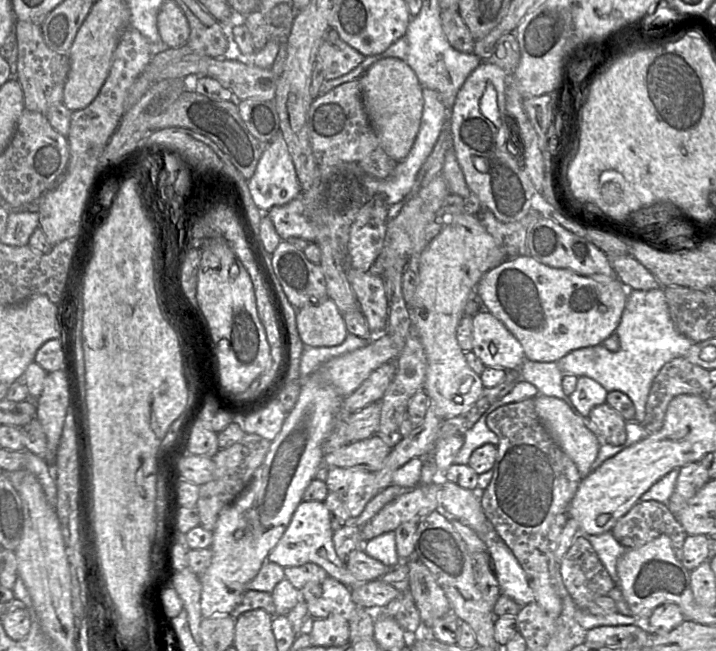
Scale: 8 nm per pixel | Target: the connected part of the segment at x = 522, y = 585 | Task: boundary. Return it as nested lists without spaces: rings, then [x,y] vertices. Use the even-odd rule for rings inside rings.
[[[497,537],[494,540],[486,540],[485,544],[494,562],[501,594],[510,597],[521,606],[535,602],[525,571],[506,543]]]

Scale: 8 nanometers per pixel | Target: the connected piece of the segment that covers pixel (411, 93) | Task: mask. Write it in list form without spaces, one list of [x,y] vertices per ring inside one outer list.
[[[387,57],[374,63],[359,79],[363,104],[382,148],[394,160],[403,160],[415,142],[423,113],[422,85],[416,73],[405,60]]]

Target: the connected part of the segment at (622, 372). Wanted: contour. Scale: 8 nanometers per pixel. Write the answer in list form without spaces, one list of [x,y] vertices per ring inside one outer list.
[[[663,287],[648,291],[628,290],[626,305],[615,331],[620,343],[620,348],[617,352],[611,352],[600,344],[573,350],[557,361],[559,369],[564,374],[572,374],[577,377],[586,376],[598,382],[607,392],[620,391],[626,394],[635,407],[634,421],[640,424],[643,423],[645,418],[646,402],[654,378],[666,363],[674,358],[684,357],[693,344],[690,339],[675,328],[663,290]]]

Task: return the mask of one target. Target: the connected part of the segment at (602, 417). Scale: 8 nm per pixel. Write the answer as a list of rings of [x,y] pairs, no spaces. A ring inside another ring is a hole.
[[[606,402],[595,406],[589,414],[590,420],[596,424],[606,442],[621,445],[626,440],[626,420]]]

